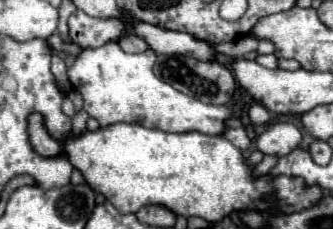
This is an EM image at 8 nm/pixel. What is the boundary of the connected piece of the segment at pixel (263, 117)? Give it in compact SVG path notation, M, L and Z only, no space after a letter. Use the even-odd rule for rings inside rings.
M254 103L248 109L248 117L250 117L252 125L264 125L264 123L268 123L268 109L262 107L260 103Z

